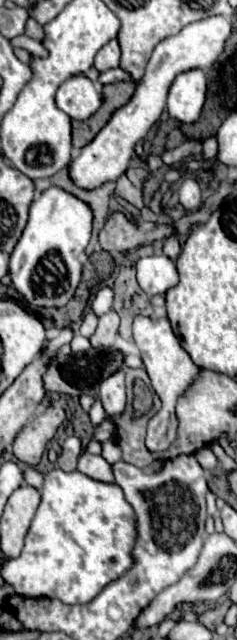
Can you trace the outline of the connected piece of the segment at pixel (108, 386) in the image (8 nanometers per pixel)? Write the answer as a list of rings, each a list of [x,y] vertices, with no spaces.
[[[124,371],[112,373],[112,377],[100,381],[100,393],[102,405],[108,415],[122,413],[126,407],[126,391],[124,391]]]

